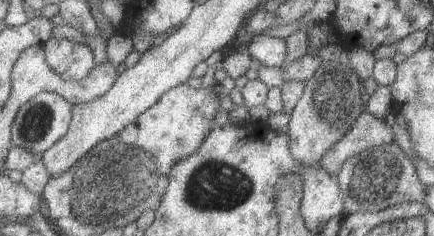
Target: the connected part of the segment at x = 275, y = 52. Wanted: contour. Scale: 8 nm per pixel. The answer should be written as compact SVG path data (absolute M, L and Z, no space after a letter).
M272 33L259 35L248 44L248 53L257 62L270 67L281 67L289 58L286 39L274 36Z

